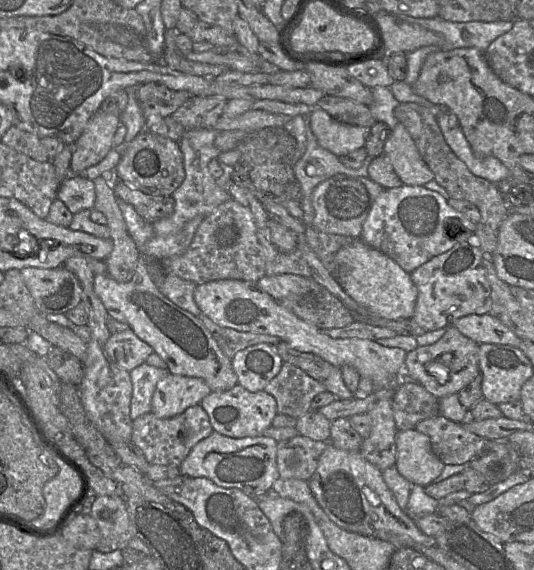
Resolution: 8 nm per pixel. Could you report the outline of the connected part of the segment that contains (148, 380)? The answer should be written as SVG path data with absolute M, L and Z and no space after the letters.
M146 362L130 371L133 387L130 408L132 421L151 412L151 401L157 382L168 374L168 369L156 368Z

